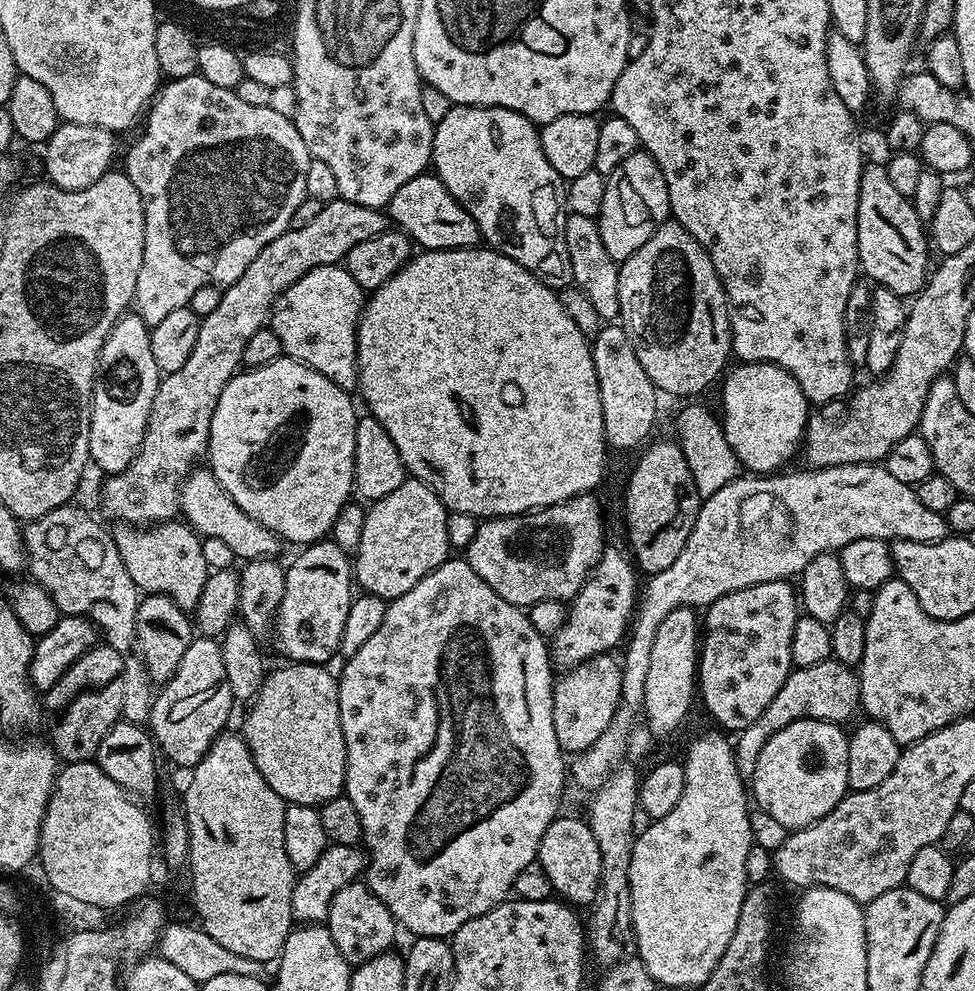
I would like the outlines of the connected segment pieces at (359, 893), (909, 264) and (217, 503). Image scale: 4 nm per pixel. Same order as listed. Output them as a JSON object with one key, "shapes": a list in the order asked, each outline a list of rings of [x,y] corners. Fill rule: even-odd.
{"shapes":[[[[364,882],[347,884],[338,890],[338,894],[334,894],[326,927],[330,930],[330,938],[334,938],[334,946],[338,946],[338,954],[342,954],[350,966],[365,964],[370,958],[389,951],[395,945],[392,943],[398,933],[396,919]]],[[[865,163],[860,175],[858,186],[858,214],[856,215],[856,229],[858,230],[858,254],[863,275],[873,285],[894,290],[901,298],[912,298],[924,287],[930,275],[928,252],[930,240],[926,235],[925,221],[918,218],[911,199],[898,194],[897,187],[893,187],[883,163]]],[[[197,467],[189,472],[184,480],[184,485],[180,487],[180,512],[188,527],[201,537],[218,538],[218,542],[226,542],[226,546],[230,546],[233,557],[237,561],[247,562],[275,557],[277,555],[275,552],[282,547],[278,537],[270,530],[266,530],[266,526],[262,526],[262,522],[250,518],[250,514],[246,514],[246,510],[242,510],[242,506],[238,506],[238,502],[234,502],[234,498],[230,498],[230,494],[226,494],[226,490],[222,490],[216,475],[207,467],[203,467]]]]}

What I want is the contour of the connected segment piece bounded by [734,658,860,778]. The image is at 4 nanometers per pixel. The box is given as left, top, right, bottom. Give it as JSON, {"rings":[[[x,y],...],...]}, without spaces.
{"rings":[[[829,658],[826,662],[818,662],[818,666],[796,668],[788,673],[786,682],[782,682],[782,690],[774,694],[770,706],[750,722],[750,726],[739,729],[735,737],[736,769],[741,776],[751,777],[754,766],[758,766],[758,754],[762,754],[762,746],[770,742],[778,730],[790,726],[790,722],[799,720],[828,720],[832,724],[840,724],[860,704],[860,681],[857,673],[847,664],[840,664]]]}

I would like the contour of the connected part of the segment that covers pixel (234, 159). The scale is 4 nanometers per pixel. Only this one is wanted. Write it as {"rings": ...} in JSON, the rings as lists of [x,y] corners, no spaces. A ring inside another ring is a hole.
{"rings":[[[198,74],[177,80],[169,79],[159,89],[147,113],[148,125],[145,126],[140,141],[129,150],[128,165],[126,165],[130,182],[134,182],[138,194],[144,197],[144,253],[142,254],[142,270],[138,270],[134,312],[135,315],[143,318],[149,329],[158,326],[158,322],[162,322],[166,314],[174,314],[174,310],[187,308],[190,298],[194,298],[194,293],[202,290],[202,286],[207,284],[227,286],[238,282],[238,278],[246,274],[246,266],[250,266],[250,262],[254,262],[254,258],[262,254],[264,247],[274,242],[274,238],[288,231],[288,223],[290,218],[294,218],[294,210],[302,206],[304,197],[308,195],[306,169],[310,167],[313,159],[306,150],[306,142],[302,142],[302,134],[298,134],[295,123],[289,117],[287,120],[278,108],[249,106],[246,102],[242,102],[242,98],[238,98],[238,94],[233,89],[214,86],[214,82],[206,82],[206,78]]]}

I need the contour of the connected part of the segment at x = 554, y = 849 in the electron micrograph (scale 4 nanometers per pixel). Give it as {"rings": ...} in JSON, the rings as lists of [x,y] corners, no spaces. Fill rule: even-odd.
{"rings":[[[557,815],[550,826],[546,826],[546,834],[542,834],[542,842],[538,846],[536,859],[546,870],[546,878],[550,878],[553,893],[563,898],[569,905],[591,905],[597,897],[602,874],[602,854],[598,843],[588,825],[587,819],[576,816]]]}

